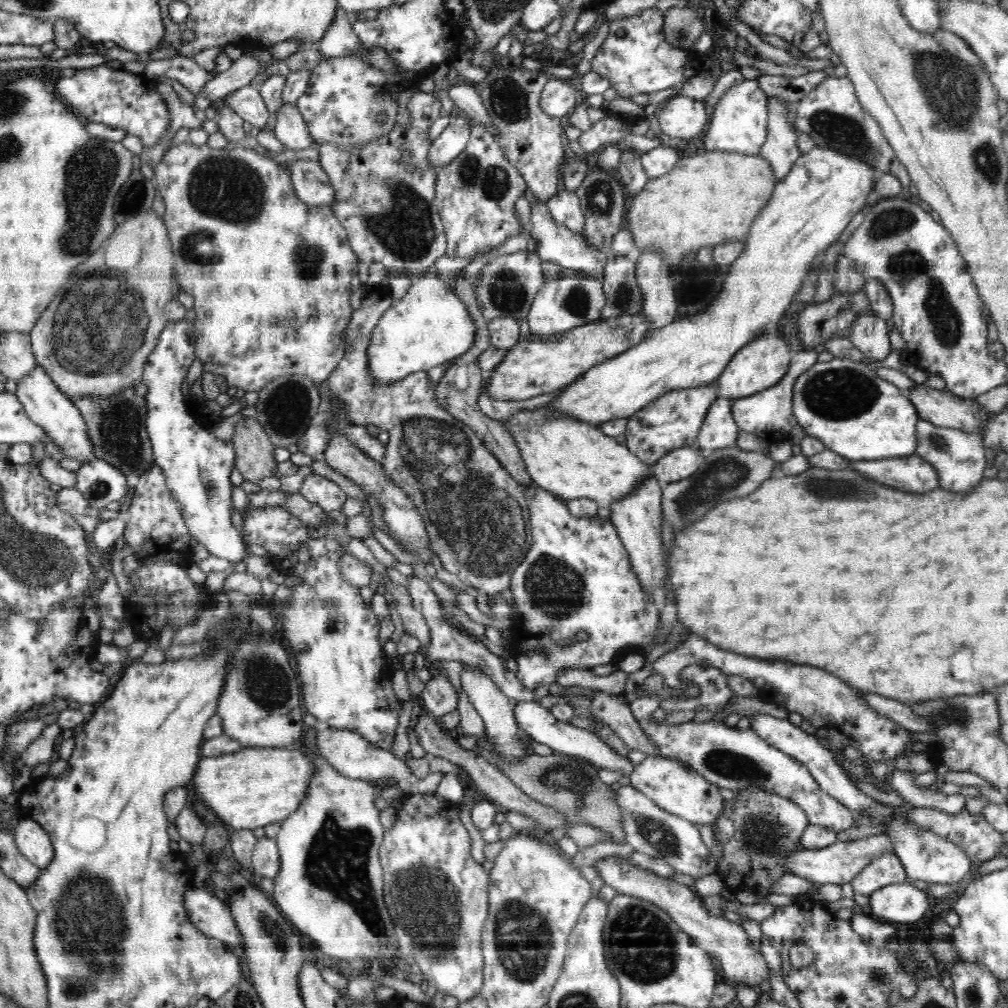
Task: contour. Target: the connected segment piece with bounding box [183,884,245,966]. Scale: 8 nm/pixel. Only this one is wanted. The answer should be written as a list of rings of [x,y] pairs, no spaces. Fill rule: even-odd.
[[[192,884],[184,891],[183,903],[190,922],[206,936],[226,943],[230,952],[238,955],[243,966],[243,942],[227,902],[218,900],[209,887],[198,888]]]

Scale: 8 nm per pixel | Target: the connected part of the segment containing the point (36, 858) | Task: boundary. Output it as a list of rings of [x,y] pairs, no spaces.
[[[20,815],[14,823],[15,843],[20,852],[40,870],[45,869],[54,858],[51,836],[26,816]]]

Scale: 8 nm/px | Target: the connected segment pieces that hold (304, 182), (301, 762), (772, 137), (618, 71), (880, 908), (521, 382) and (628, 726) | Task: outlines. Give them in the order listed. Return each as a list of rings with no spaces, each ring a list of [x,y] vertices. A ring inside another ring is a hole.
[[[296,160],[290,171],[293,187],[301,202],[316,207],[329,207],[334,203],[336,189],[318,161]]]
[[[296,744],[288,747],[241,747],[231,754],[202,757],[197,766],[193,780],[196,794],[233,831],[281,823],[306,798],[310,778],[316,772],[313,760],[309,760]]]
[[[778,97],[767,99],[768,126],[766,142],[759,155],[772,166],[777,184],[784,180],[801,153],[797,146],[798,130],[788,119],[787,103]]]
[[[652,7],[628,18],[612,20],[606,39],[591,60],[592,70],[607,78],[611,87],[626,100],[679,85],[703,70],[701,61],[692,62],[689,51],[668,43],[663,29],[664,15]]]
[[[909,881],[892,883],[870,894],[871,916],[893,924],[916,922],[929,912],[933,901]]]
[[[642,312],[635,315],[626,313],[550,335],[547,340],[518,340],[518,344],[508,349],[504,360],[492,370],[485,392],[494,399],[507,401],[526,400],[560,390],[584,376],[590,368],[643,341],[649,334],[648,326],[650,323]]]
[[[593,691],[591,713],[608,725],[630,749],[643,752],[647,757],[657,757],[657,749],[650,737],[640,729],[634,719],[629,702],[623,696],[614,696],[604,691]]]

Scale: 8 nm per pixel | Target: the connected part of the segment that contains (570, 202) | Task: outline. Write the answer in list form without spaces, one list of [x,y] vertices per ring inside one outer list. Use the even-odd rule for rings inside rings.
[[[561,189],[553,197],[546,205],[553,220],[583,236],[585,219],[577,193]]]

